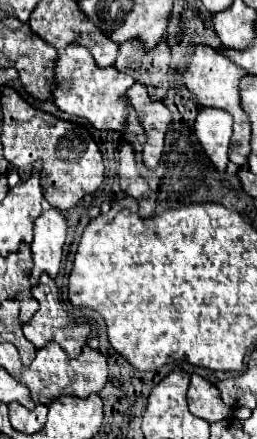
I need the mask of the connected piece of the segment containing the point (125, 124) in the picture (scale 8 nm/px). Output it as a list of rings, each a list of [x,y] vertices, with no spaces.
[[[74,44],[74,48],[64,48],[60,52],[54,68],[54,80],[58,82],[52,86],[52,102],[58,106],[58,110],[88,120],[88,124],[96,130],[118,130],[134,136],[142,134],[134,108],[130,108],[130,104],[124,100],[126,90],[134,84],[132,76],[118,72],[114,66],[98,68],[90,52]]]

